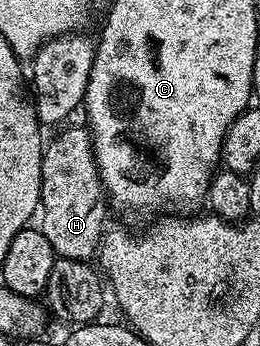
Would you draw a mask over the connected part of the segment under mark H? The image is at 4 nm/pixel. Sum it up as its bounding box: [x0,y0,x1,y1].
[40,127,108,262]

